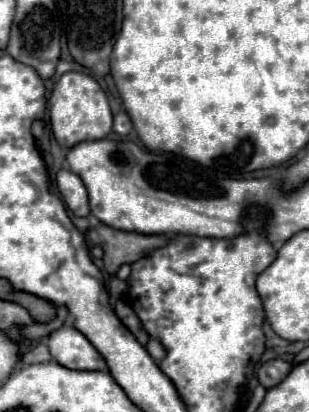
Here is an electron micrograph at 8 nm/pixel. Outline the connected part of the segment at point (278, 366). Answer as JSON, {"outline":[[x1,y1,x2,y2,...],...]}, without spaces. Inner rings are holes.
{"outline":[[283,359,267,361,259,369,259,383,263,383,267,389,275,387,279,381,283,381,283,377,287,377,289,371,291,371,291,365]]}

